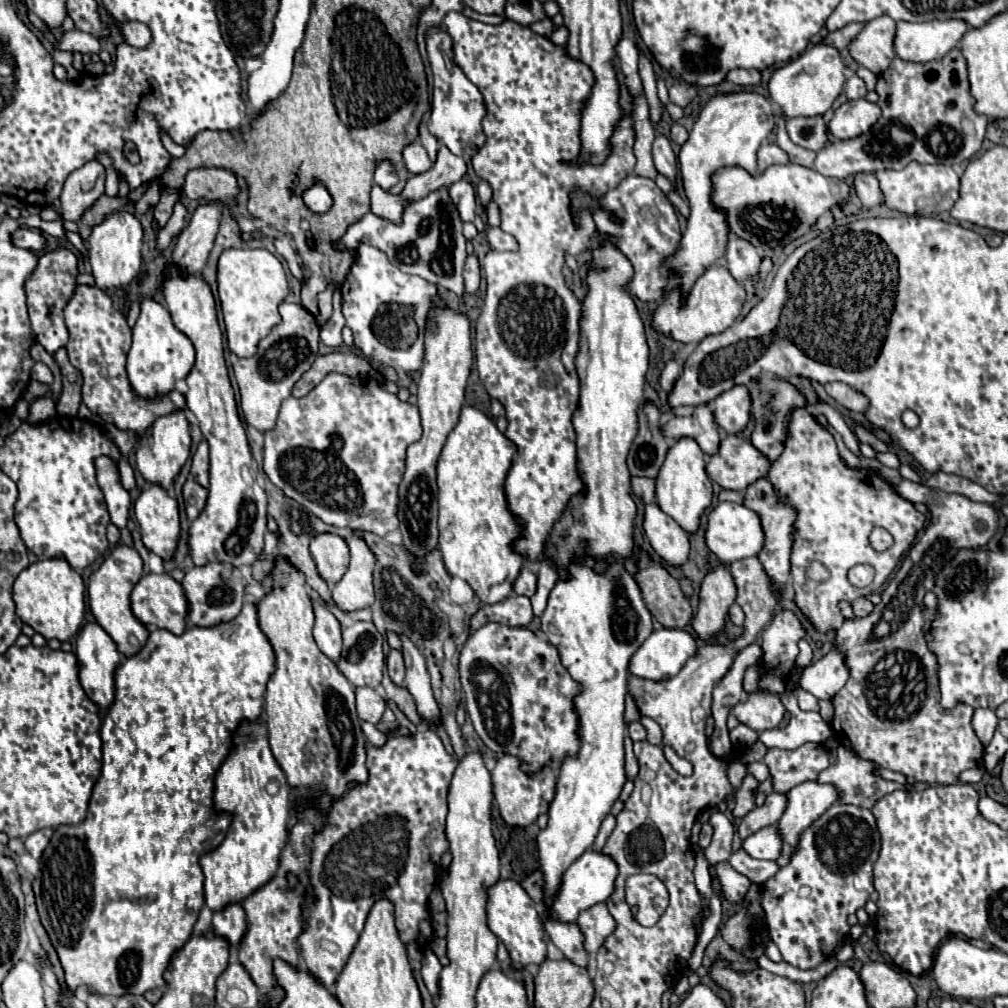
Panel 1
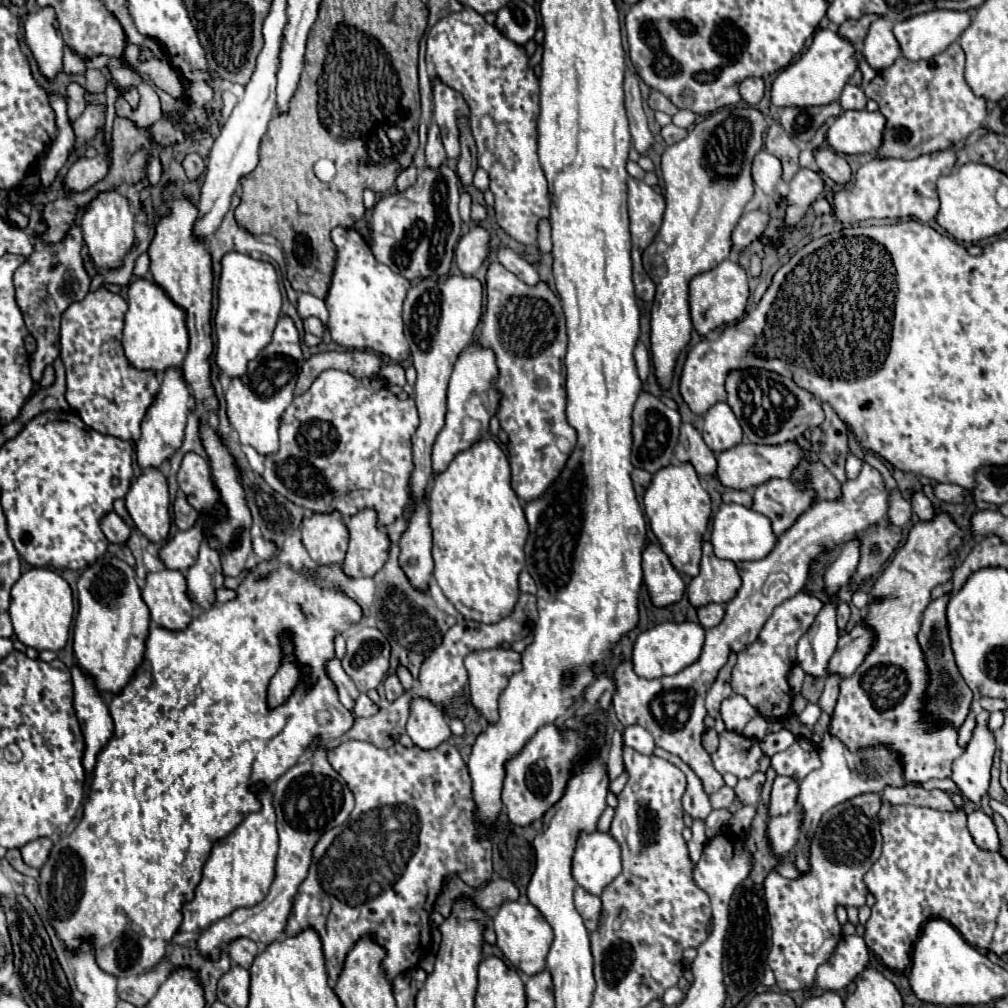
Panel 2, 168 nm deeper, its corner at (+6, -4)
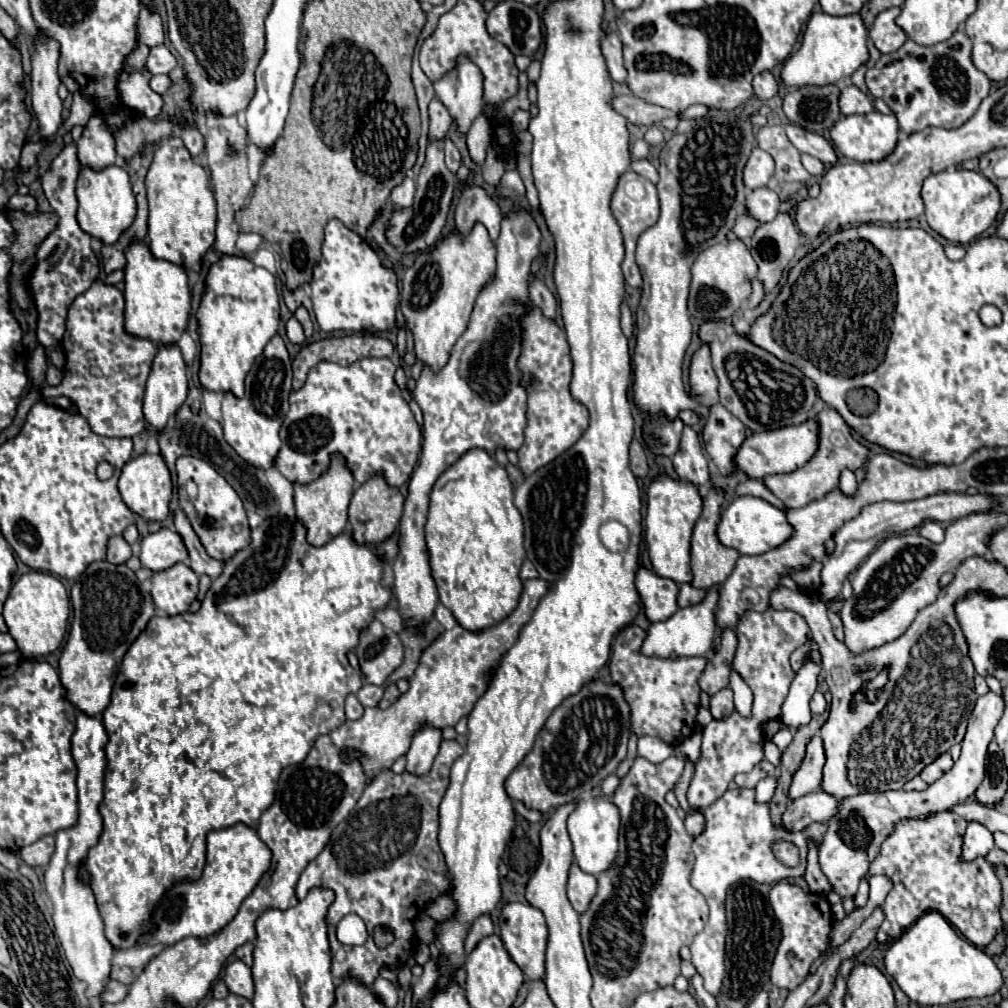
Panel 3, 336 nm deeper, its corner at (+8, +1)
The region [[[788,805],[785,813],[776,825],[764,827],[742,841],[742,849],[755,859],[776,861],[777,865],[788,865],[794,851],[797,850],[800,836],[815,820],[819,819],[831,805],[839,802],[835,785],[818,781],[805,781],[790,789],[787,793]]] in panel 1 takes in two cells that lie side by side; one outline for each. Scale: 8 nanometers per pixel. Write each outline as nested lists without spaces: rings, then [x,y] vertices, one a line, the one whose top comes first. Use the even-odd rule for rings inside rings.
[[[805,781],[787,793],[788,805],[777,823],[784,837],[782,853],[777,865],[788,865],[797,850],[800,836],[815,820],[819,819],[831,805],[839,802],[835,785],[818,781]]]
[[[776,825],[764,827],[742,841],[742,849],[755,859],[776,861],[782,853],[784,837]]]

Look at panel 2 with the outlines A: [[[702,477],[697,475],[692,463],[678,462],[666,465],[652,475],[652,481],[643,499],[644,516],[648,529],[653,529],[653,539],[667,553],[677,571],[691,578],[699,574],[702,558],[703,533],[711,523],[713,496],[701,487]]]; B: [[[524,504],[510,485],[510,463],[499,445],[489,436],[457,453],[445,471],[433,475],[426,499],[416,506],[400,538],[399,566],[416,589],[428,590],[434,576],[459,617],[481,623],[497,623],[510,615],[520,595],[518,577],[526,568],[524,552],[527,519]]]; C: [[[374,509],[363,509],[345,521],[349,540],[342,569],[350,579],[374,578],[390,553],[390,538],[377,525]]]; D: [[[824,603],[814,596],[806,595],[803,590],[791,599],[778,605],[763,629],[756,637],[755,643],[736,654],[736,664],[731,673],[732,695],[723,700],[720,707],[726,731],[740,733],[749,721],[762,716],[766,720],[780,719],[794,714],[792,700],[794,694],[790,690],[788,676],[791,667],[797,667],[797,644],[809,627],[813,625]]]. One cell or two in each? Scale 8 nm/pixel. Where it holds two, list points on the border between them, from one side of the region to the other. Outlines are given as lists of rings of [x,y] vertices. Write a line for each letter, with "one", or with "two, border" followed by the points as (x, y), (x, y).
A: one
B: two, border (426, 499), (425, 504), (429, 510), (428, 524), (431, 532), (432, 575)
C: one
D: two, border (732, 694), (742, 695), (761, 715)

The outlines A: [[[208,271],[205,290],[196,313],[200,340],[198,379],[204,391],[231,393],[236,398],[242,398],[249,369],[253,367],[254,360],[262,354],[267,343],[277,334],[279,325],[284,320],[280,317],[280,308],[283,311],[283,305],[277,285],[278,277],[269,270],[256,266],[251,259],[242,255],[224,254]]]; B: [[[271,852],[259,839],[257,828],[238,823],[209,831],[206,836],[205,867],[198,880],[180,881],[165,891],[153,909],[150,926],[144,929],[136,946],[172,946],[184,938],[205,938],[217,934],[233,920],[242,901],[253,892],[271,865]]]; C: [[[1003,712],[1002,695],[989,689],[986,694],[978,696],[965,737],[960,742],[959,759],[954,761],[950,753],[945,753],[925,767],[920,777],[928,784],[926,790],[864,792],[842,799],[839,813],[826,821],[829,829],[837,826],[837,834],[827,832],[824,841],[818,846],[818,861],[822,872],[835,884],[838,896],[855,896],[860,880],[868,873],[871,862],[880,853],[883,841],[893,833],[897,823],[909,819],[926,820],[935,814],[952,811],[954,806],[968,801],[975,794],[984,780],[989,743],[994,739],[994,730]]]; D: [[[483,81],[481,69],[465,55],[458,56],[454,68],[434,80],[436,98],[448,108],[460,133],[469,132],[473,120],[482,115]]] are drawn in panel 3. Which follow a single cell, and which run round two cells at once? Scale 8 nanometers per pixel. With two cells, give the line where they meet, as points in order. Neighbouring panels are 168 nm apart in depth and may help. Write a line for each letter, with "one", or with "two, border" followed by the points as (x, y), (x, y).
A: one
B: one
C: two, border (954, 761), (949, 769), (928, 785)
D: one

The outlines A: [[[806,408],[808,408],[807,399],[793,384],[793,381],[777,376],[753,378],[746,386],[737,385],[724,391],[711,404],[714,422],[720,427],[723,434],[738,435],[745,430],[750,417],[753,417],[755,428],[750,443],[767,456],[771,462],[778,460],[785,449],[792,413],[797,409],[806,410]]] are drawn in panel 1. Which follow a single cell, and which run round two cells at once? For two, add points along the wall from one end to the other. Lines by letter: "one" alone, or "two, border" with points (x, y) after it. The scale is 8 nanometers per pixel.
A: two, border (746, 385), (749, 395), (750, 416)

